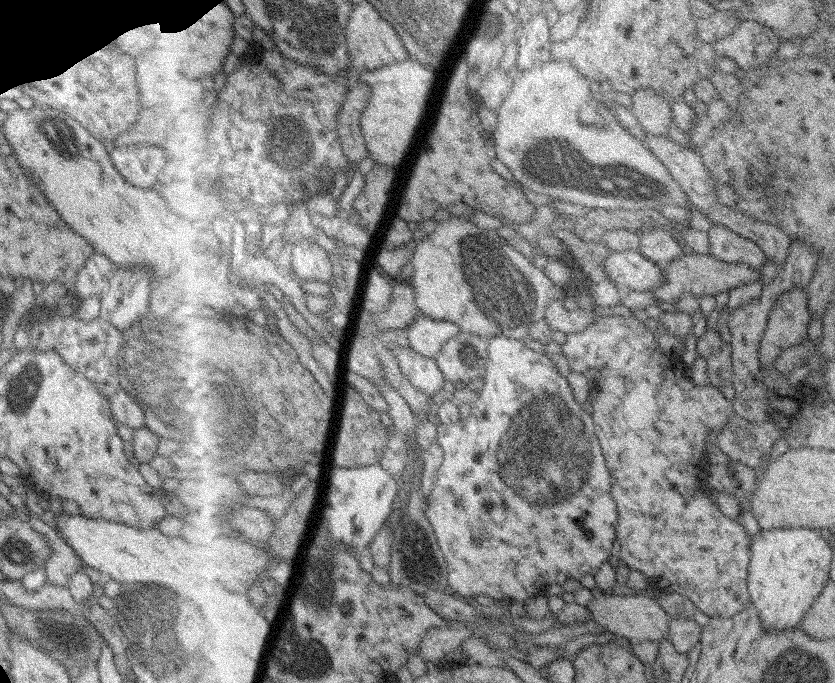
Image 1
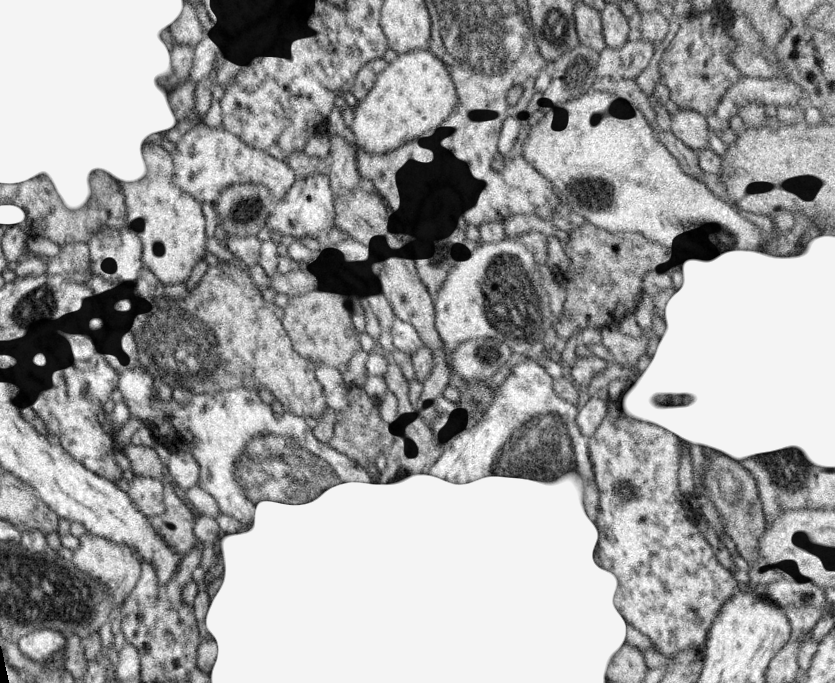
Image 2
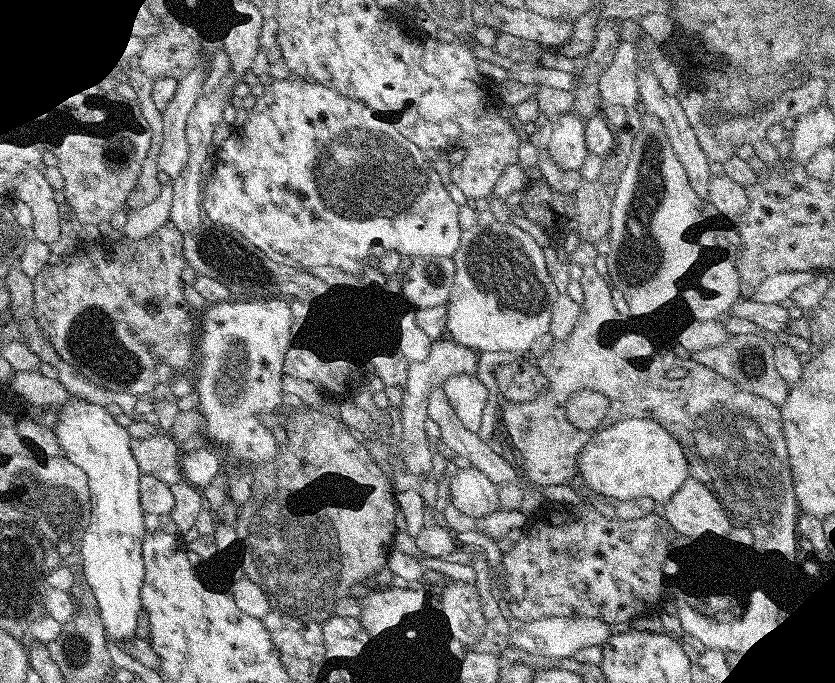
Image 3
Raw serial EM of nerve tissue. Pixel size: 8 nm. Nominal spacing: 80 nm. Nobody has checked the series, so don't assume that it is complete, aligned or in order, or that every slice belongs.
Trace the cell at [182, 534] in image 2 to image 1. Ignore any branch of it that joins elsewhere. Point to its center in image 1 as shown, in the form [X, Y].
[240, 563]

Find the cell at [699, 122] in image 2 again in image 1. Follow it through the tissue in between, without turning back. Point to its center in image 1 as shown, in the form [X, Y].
[653, 112]

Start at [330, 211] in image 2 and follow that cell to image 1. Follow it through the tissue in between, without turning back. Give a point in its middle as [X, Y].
[310, 261]

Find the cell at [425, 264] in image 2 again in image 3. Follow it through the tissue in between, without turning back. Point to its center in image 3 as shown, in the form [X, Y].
[522, 382]

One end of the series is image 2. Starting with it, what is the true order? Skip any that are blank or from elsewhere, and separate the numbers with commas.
2, 3, 1

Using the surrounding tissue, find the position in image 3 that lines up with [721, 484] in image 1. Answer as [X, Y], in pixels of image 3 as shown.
[394, 4]

